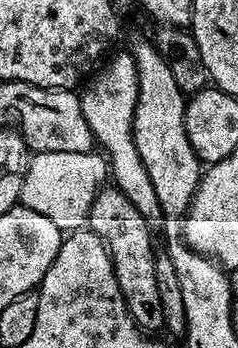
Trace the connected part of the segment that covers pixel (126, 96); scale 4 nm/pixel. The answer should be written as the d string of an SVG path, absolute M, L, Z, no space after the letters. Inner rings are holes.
M127 50L112 56L110 55L98 67L98 70L86 83L87 88L84 91L82 89L80 93L82 112L85 115L86 123L89 124L89 128L95 136L96 143L106 154L113 184L132 201L137 212L140 212L146 221L146 226L153 232L157 232L165 224L163 209L132 138L133 112L136 110L137 100L136 62L130 51Z

